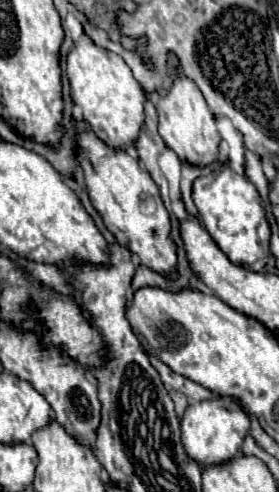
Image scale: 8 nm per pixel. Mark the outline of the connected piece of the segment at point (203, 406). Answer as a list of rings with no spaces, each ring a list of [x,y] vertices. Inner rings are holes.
[[[214,396],[210,400],[202,400],[190,404],[182,416],[182,444],[190,458],[200,464],[218,464],[226,462],[238,454],[246,434],[250,428],[250,416],[240,406],[238,400],[228,396]]]

